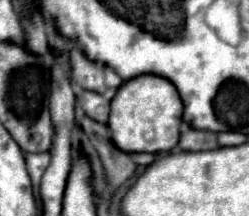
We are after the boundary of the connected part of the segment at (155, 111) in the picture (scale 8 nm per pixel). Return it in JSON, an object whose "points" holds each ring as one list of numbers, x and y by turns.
{"points":[[137,76,127,80,117,90,111,100,109,114,109,130,115,146,123,152,151,152,165,154,171,152,179,142,179,126,181,126,181,98,177,96,177,88,169,84,169,80,161,80,159,76]]}

